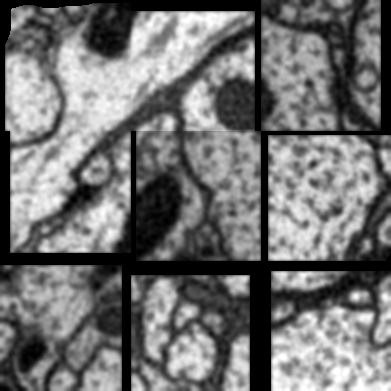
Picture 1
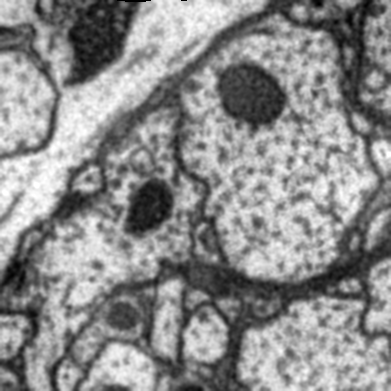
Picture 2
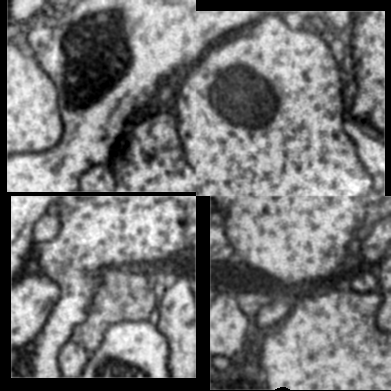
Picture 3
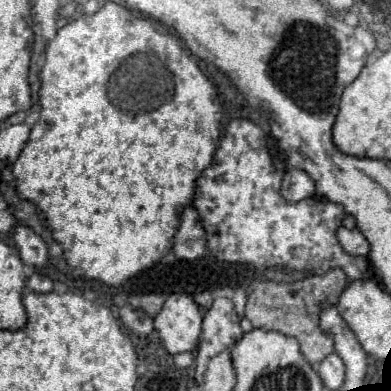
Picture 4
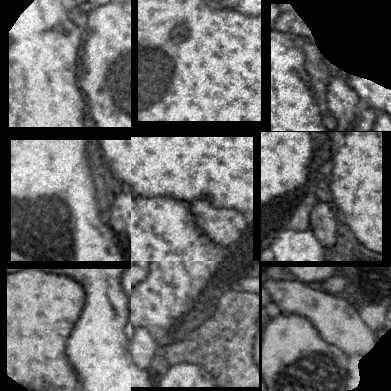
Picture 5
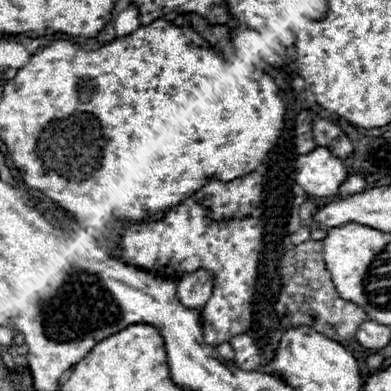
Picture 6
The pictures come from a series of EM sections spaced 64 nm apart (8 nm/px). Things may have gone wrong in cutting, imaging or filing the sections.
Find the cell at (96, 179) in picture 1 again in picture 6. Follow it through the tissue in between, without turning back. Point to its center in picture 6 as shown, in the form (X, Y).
(194, 290)

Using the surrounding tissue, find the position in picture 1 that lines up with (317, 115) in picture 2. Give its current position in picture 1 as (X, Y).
(307, 115)

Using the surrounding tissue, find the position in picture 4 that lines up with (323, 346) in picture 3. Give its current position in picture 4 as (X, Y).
(81, 347)

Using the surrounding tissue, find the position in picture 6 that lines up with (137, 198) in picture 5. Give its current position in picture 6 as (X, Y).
(157, 217)

